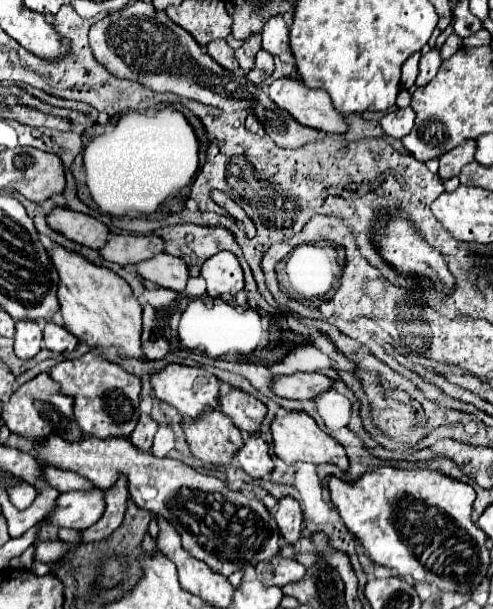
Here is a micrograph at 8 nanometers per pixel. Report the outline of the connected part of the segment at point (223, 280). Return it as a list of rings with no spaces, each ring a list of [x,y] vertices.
[[[218,252],[214,258],[202,264],[200,276],[206,280],[206,294],[218,298],[222,294],[234,296],[244,288],[244,276],[240,262],[230,252]]]

